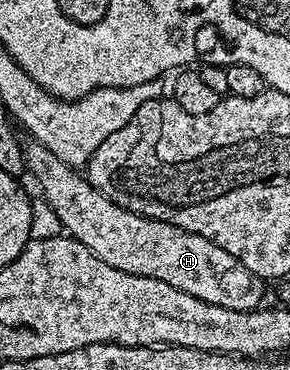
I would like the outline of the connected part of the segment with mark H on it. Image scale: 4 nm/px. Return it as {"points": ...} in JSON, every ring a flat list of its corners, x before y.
{"points":[[28,143,23,149,23,162,26,171,35,175,35,180,43,191,40,192,42,199,47,201,60,219,62,231,85,245,92,254,101,258,101,262,106,262,117,270,125,270,125,274,148,276,157,278,161,282,169,282,169,286,177,286,177,290,193,294,193,298,201,298,201,302,209,302,213,306,238,312,253,312,264,303,262,302,264,281,249,270,245,270,242,262,233,258,229,250,221,250,221,246,209,242,209,238,201,238,201,234,186,232,169,222,150,220,148,216,139,216,136,212,117,206,112,200,105,198,105,194,97,191,82,171,66,165,41,144]]}

